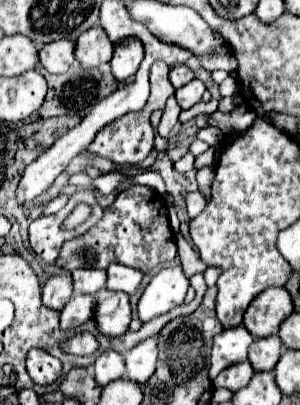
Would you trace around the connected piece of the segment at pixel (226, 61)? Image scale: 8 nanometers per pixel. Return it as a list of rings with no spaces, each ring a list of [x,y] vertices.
[[[232,54],[223,55],[222,57],[200,57],[199,62],[202,67],[212,72],[215,70],[224,70],[229,75],[236,77],[238,63],[236,58]]]

